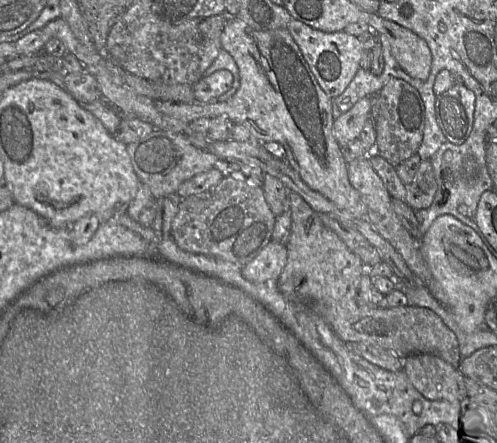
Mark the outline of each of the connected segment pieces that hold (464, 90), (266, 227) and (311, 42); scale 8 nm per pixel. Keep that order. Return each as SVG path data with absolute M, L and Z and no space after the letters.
M454 84L436 95L437 123L447 141L460 145L469 137L474 118L475 94L464 84Z
M226 170L225 172L226 175L215 187L182 198L178 213L172 222L171 233L177 245L187 252L221 258L242 268L272 240L276 216L265 198L262 186L248 184L242 177L235 177Z
M294 18L288 23L287 29L323 91L332 99L341 95L360 69L364 49L359 39L344 30L333 33L323 32Z

